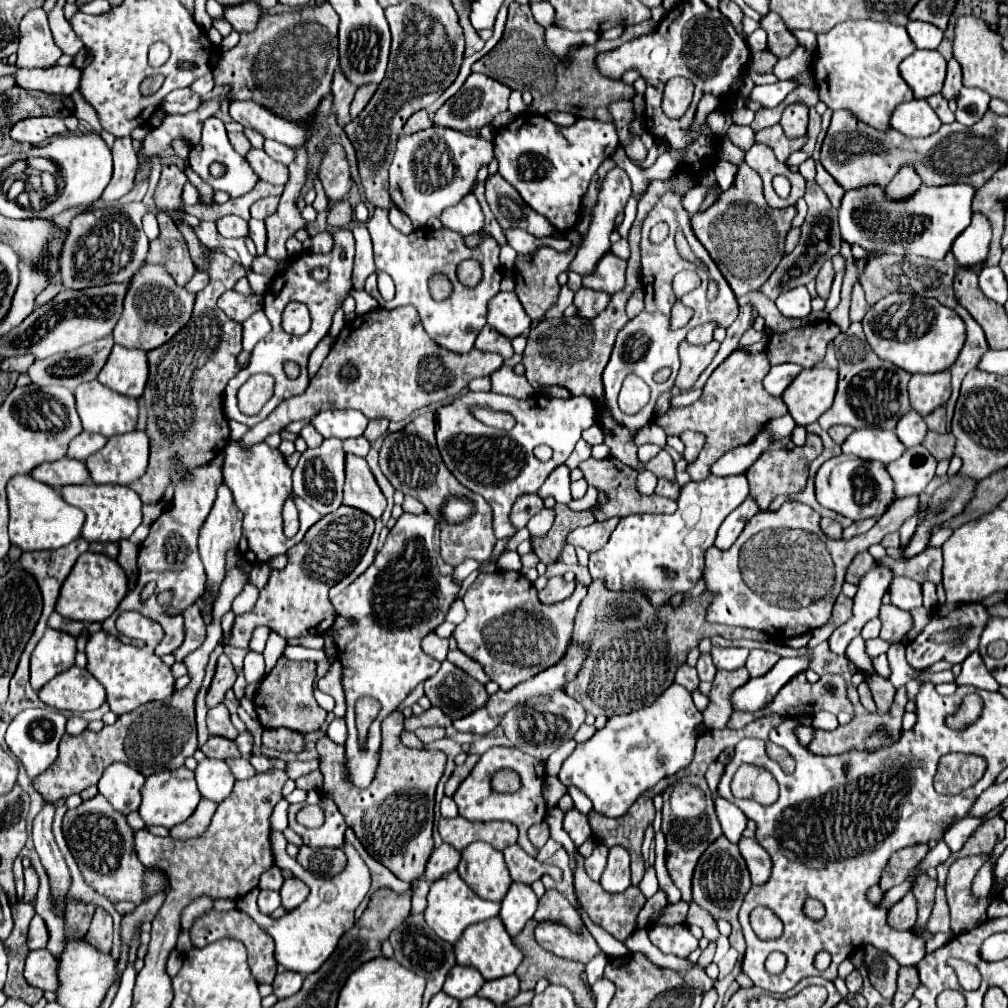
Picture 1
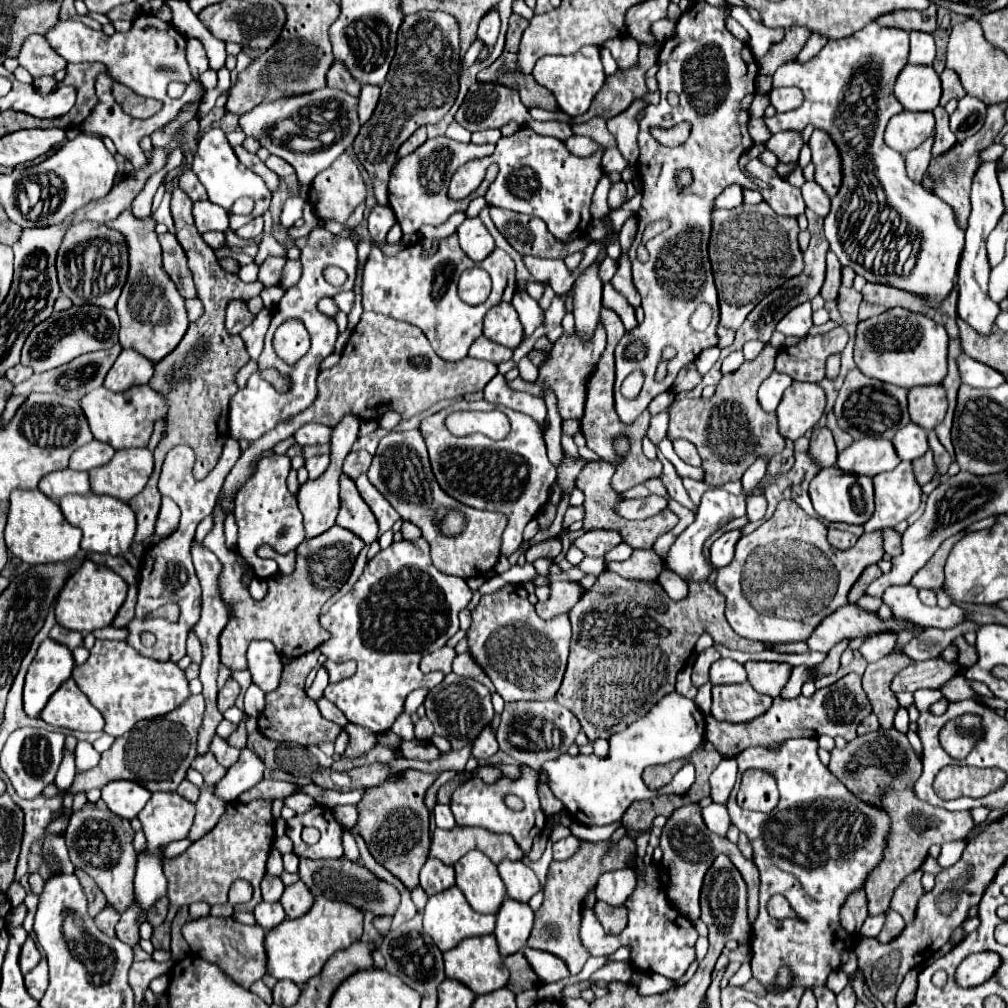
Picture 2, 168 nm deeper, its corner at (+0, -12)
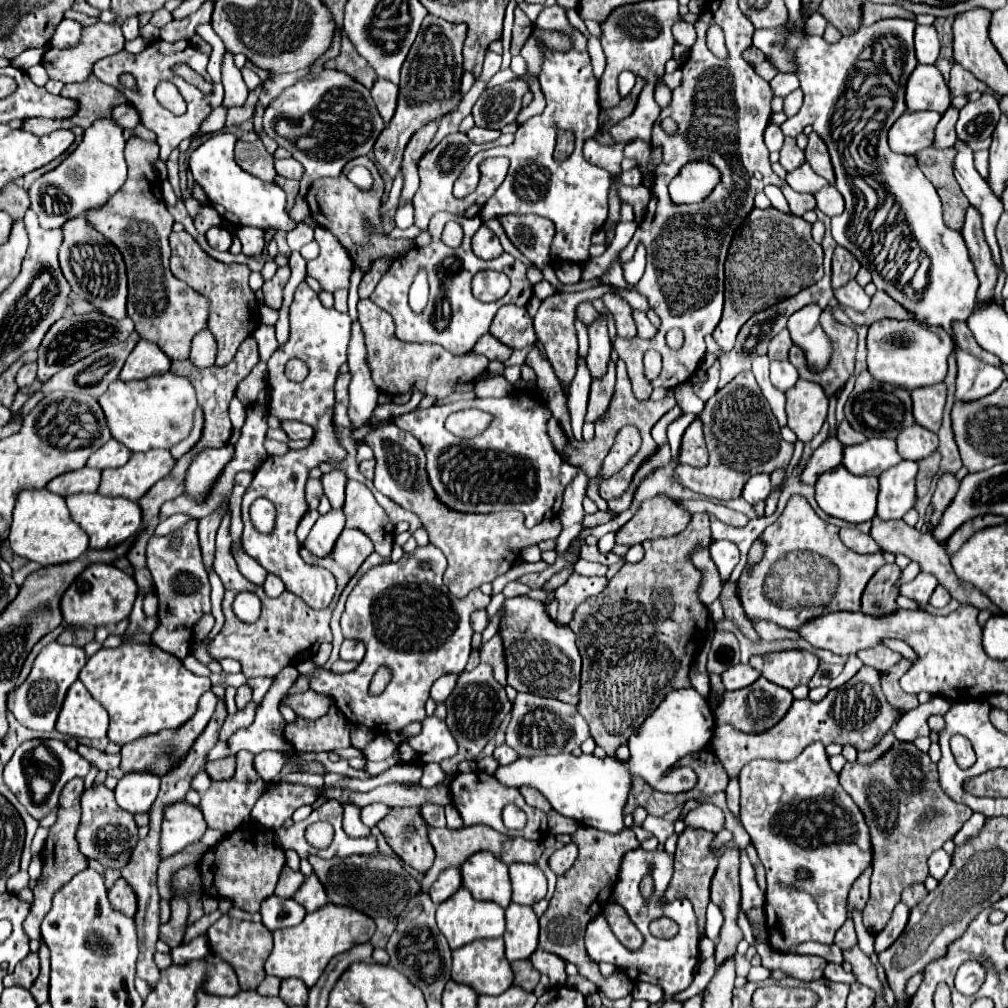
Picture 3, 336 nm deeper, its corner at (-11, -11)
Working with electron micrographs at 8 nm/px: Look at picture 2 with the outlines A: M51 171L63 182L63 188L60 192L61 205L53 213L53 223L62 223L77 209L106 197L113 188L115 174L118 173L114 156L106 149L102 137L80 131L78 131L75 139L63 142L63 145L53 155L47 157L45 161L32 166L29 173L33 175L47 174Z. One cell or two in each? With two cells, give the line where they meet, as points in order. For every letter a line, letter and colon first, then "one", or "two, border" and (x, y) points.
A: one

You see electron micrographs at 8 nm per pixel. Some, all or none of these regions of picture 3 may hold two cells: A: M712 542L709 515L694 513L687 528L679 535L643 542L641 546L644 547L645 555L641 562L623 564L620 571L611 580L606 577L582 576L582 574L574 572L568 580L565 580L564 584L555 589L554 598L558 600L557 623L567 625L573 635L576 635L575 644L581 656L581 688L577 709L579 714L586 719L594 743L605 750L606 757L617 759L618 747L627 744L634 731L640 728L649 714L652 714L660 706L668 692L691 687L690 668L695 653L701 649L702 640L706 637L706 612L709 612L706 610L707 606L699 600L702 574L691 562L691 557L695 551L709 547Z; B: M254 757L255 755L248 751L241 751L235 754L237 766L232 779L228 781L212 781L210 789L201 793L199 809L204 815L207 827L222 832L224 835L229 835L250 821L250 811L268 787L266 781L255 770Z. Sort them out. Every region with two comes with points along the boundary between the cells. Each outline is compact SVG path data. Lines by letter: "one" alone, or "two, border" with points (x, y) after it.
A: two, border (609, 580), (602, 591), (597, 595), (586, 598), (573, 611), (571, 620), (566, 624)
B: one

